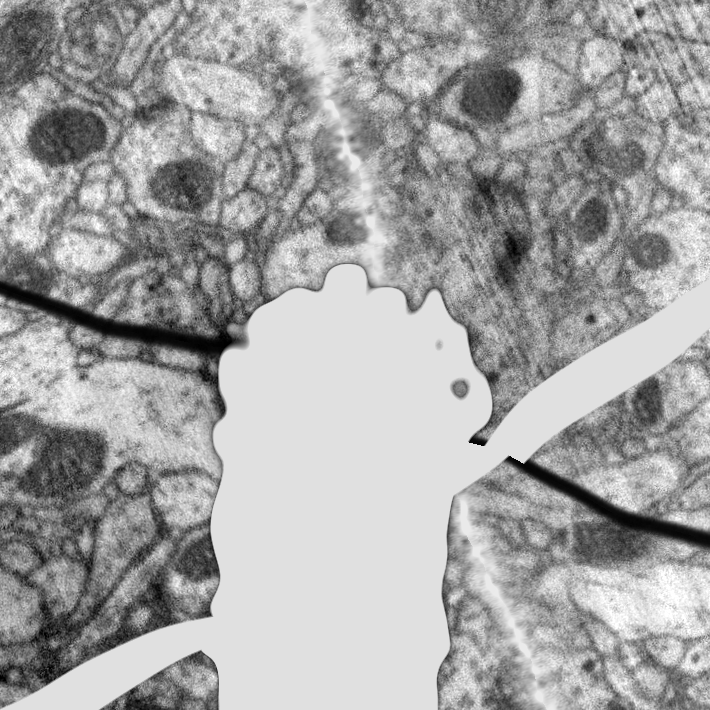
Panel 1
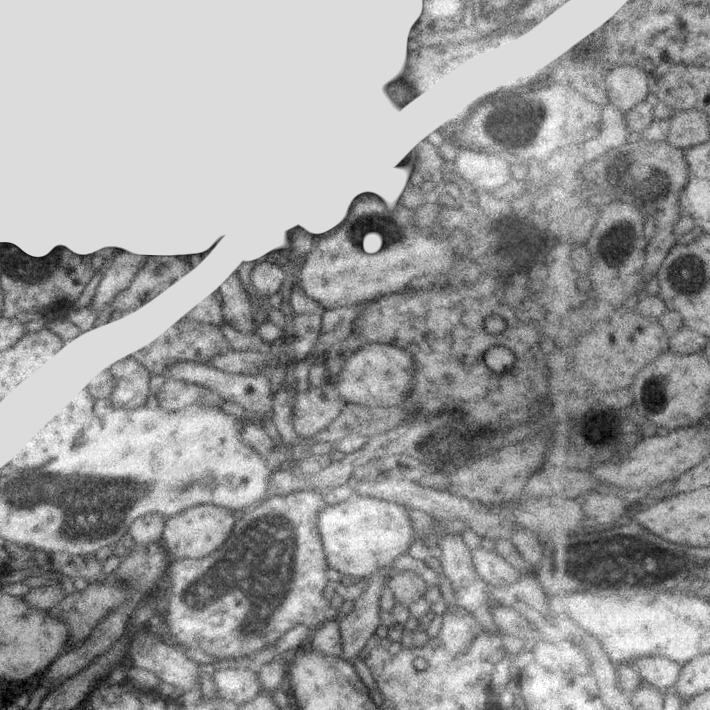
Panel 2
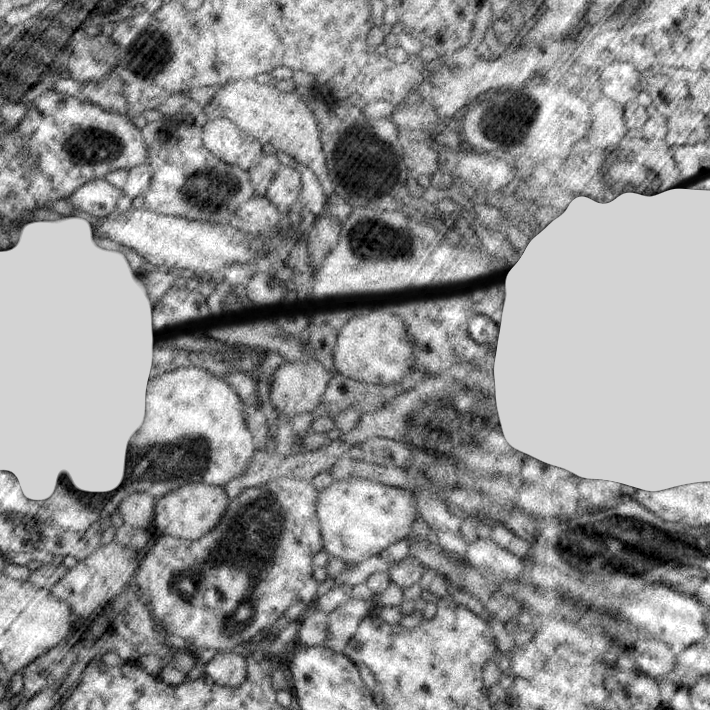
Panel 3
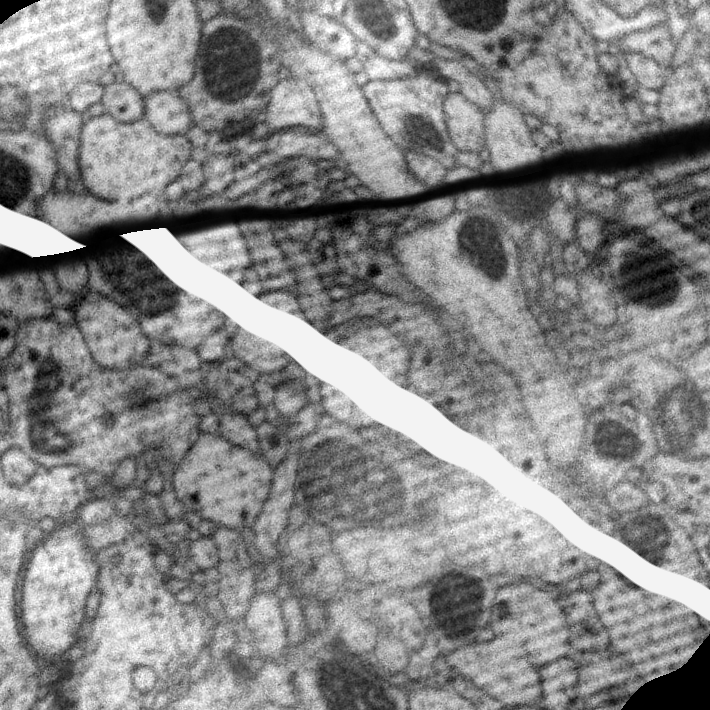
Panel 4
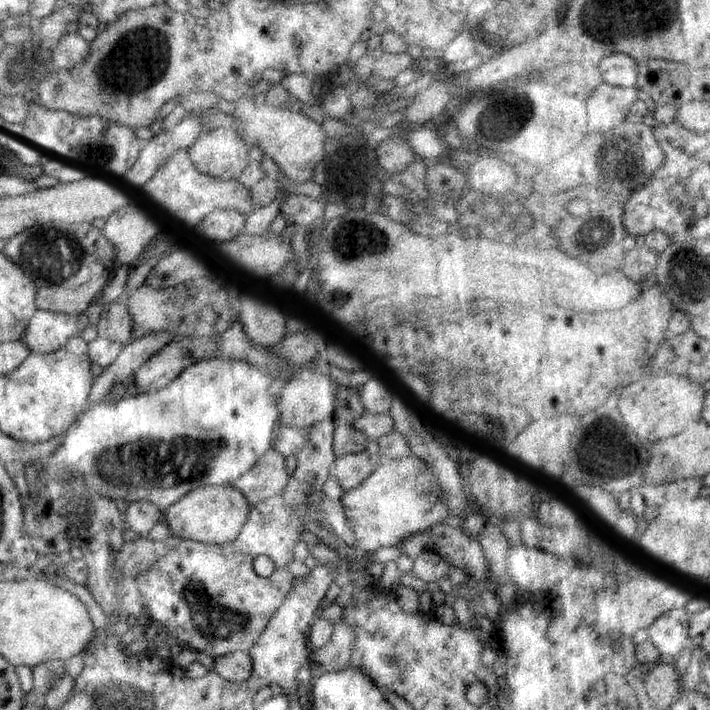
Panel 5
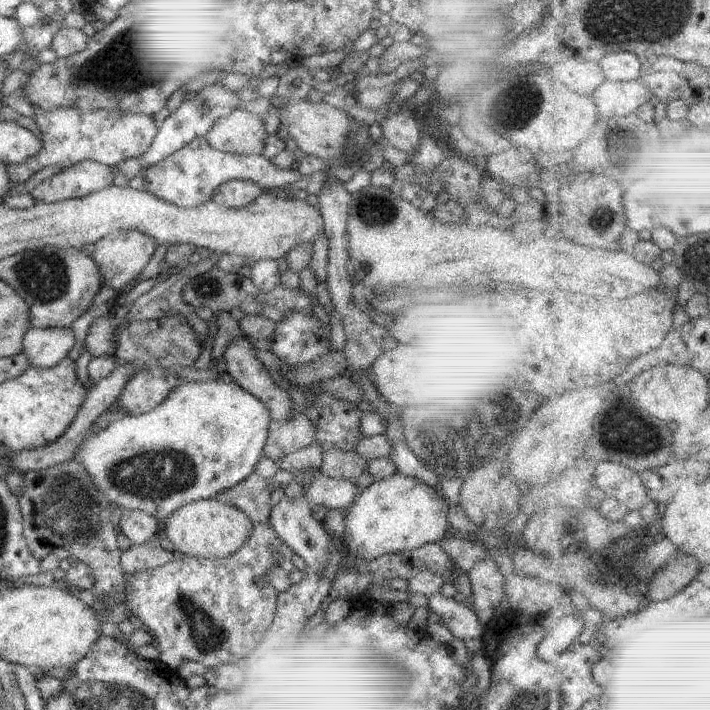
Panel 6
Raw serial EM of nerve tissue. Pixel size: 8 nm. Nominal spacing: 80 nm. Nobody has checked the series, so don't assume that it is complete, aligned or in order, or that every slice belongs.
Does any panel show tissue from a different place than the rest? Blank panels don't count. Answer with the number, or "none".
none

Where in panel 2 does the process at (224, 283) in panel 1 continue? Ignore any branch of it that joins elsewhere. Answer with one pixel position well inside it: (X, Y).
(236, 306)

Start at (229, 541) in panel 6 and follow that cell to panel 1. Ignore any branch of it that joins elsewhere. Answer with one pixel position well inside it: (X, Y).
(183, 500)

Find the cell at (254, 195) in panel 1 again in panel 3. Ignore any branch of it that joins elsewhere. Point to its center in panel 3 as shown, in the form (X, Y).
(256, 216)

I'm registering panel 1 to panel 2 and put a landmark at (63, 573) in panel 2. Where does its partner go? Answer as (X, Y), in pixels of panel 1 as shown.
(46, 528)

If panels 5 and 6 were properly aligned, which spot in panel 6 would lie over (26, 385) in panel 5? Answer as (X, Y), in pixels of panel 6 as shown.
(20, 395)

